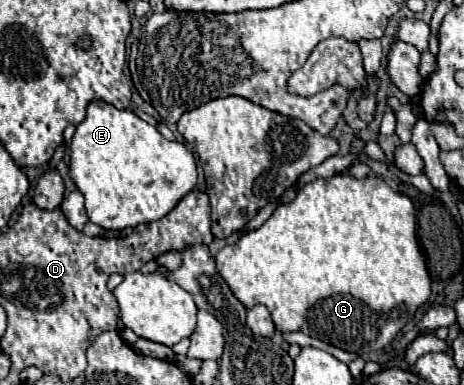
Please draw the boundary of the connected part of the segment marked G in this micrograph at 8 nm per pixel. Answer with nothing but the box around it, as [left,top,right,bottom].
[216,173,430,355]

